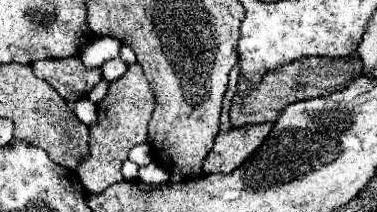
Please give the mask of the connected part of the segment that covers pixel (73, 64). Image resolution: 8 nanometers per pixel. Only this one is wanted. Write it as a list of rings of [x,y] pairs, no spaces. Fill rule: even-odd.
[[[79,57],[41,59],[31,63],[35,77],[47,81],[67,103],[75,103],[89,95],[101,81],[101,69],[85,69]]]

